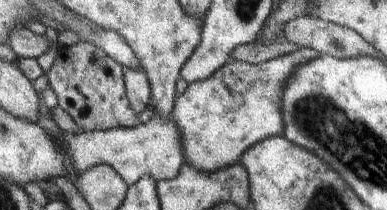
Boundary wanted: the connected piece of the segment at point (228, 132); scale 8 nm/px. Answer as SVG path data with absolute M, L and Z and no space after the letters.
M302 47L298 51L260 64L234 60L218 68L210 78L192 82L186 92L175 99L171 113L171 118L182 136L185 162L202 172L219 170L235 164L254 144L270 136L283 136L284 86L298 66L320 55L318 50Z

